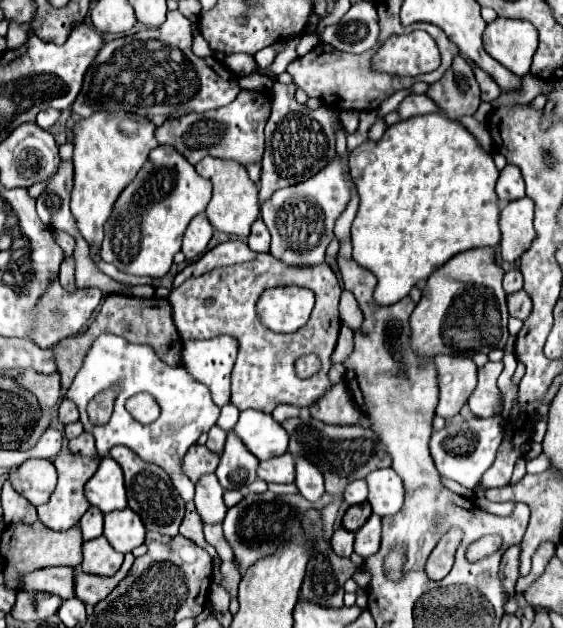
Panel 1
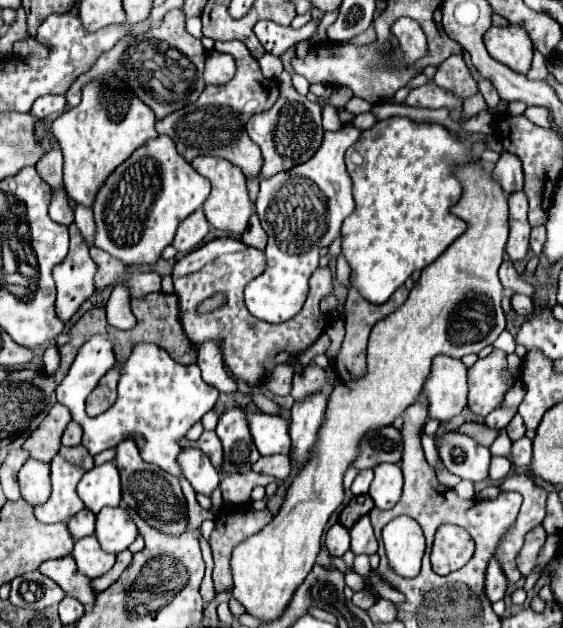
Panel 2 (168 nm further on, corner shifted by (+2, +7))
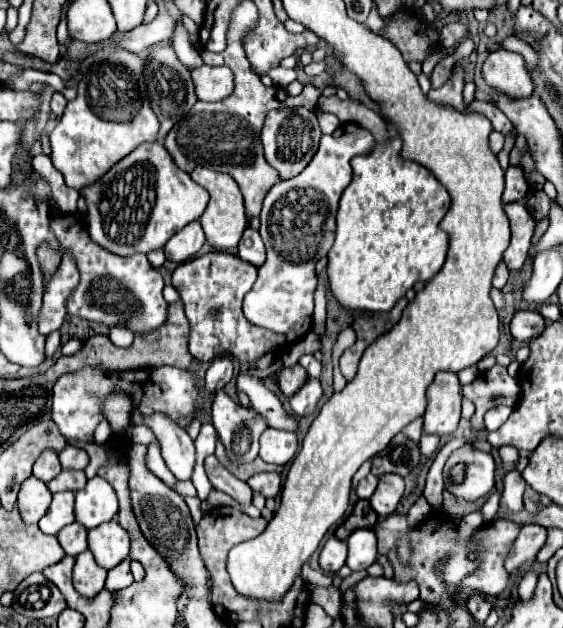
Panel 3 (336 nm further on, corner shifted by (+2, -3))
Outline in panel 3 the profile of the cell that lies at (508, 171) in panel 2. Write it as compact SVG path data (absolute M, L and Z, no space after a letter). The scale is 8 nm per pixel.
M509 167L505 171L505 193L503 193L503 203L513 203L513 201L523 201L529 191L529 185L523 177L521 167Z

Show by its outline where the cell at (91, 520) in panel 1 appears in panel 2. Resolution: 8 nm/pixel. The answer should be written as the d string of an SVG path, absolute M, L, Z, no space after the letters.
M83 509L77 515L73 515L73 519L67 521L67 529L69 529L71 537L75 537L75 541L81 537L87 537L87 535L93 535L95 515L89 509Z

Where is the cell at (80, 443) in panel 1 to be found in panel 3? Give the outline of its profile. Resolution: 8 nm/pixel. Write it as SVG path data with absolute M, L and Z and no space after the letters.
M63 469L53 481L47 483L51 493L57 491L79 491L81 487L85 487L87 477L83 471L73 471L73 469Z

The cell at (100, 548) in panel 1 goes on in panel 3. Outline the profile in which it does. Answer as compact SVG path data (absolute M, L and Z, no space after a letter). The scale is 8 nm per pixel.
M83 551L75 557L75 569L73 569L73 585L83 597L95 597L105 587L107 571L101 569L91 551Z

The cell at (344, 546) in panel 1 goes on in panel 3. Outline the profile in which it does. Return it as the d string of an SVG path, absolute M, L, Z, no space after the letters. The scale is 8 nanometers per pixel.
M329 537L319 555L321 569L339 571L345 565L345 559L347 559L347 543L337 537Z

